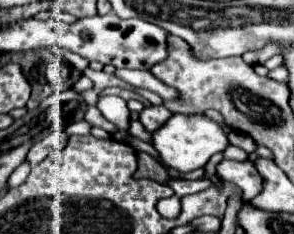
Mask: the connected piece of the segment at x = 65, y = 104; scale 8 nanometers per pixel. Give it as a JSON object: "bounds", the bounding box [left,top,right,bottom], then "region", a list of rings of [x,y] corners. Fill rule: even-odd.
{"bounds":[61,89,85,127],"region":[[[67,89],[61,93],[61,125],[65,127],[63,123],[63,111],[69,111],[69,123],[75,123],[75,121],[81,121],[83,119],[83,113],[85,113],[85,103],[83,99],[79,97],[79,93],[75,93],[73,89]]]}

